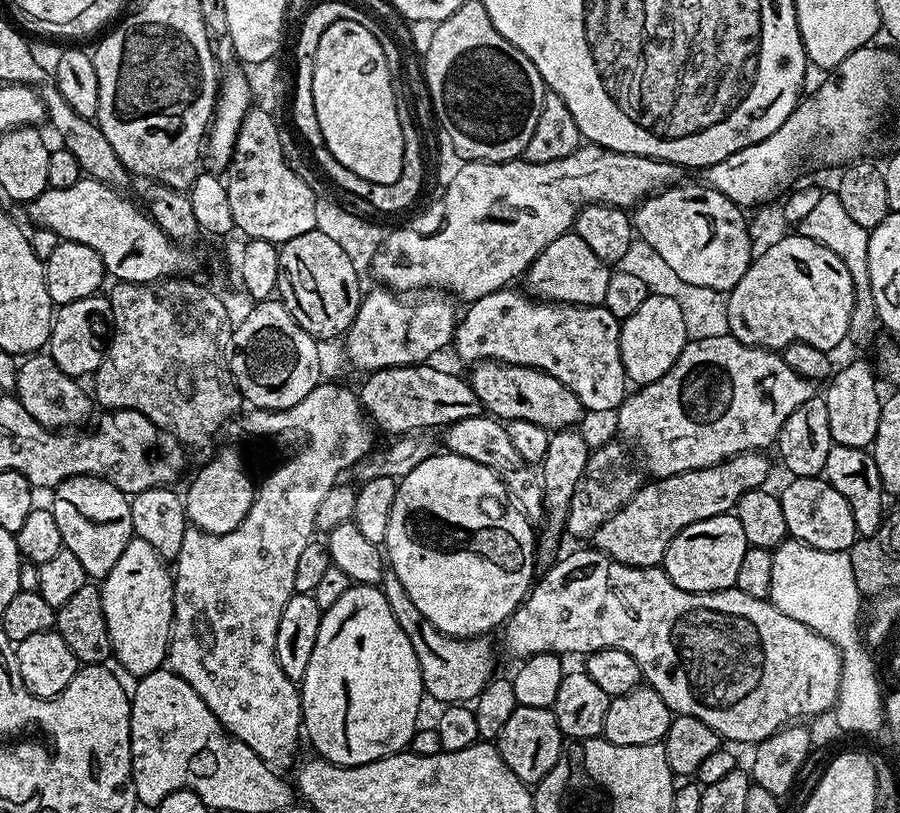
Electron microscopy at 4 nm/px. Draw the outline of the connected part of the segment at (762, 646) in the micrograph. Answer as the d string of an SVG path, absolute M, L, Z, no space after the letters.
M587 546L581 552L572 552L569 556L561 555L556 563L545 569L543 574L535 581L528 595L519 608L516 608L513 614L502 628L504 632L504 650L512 658L525 660L534 654L555 652L557 655L563 655L564 652L581 652L587 654L597 652L603 648L617 648L626 650L634 662L638 662L640 675L646 681L647 687L658 690L662 702L676 716L689 716L698 718L698 722L706 722L725 741L737 740L740 744L749 744L755 746L761 740L770 738L779 728L791 725L799 716L820 716L823 712L831 713L836 707L836 695L838 686L842 678L842 662L840 660L840 651L833 646L822 634L802 626L802 622L794 622L782 610L778 610L772 605L771 599L759 600L750 598L750 594L742 594L735 586L724 589L723 592L687 592L678 586L664 573L663 567L639 568L638 566L626 566L617 564L614 558L602 554L594 546Z

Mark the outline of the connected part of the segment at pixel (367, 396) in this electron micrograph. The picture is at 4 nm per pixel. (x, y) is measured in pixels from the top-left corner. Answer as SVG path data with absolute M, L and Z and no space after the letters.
M425 362L423 364L411 364L410 366L398 366L397 368L380 368L377 372L371 373L367 377L368 380L365 382L361 388L358 388L358 395L360 398L360 403L364 406L364 411L371 423L375 425L377 429L380 428L384 432L389 432L389 437L399 438L405 434L416 434L421 430L428 430L424 428L436 428L441 424L441 426L447 426L452 423L454 420L461 420L462 418L466 418L467 416L479 416L481 415L482 409L480 407L480 400L474 394L474 390L472 389L471 383L467 379L464 380L460 376L455 376L452 372L443 372L440 368L431 368L433 365L431 363Z

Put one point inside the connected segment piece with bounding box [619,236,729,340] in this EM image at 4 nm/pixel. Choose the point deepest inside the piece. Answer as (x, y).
(705, 311)

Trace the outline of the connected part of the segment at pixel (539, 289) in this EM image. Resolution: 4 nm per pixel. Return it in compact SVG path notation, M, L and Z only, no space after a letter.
M569 230L554 238L554 242L550 242L550 246L546 246L546 250L542 250L538 258L534 258L522 280L523 283L528 283L527 295L541 302L603 305L606 298L606 285L610 282L610 268L598 258L598 254L594 254L594 250L590 250L590 246L586 246L586 242L582 242L582 238L576 236L575 231Z

